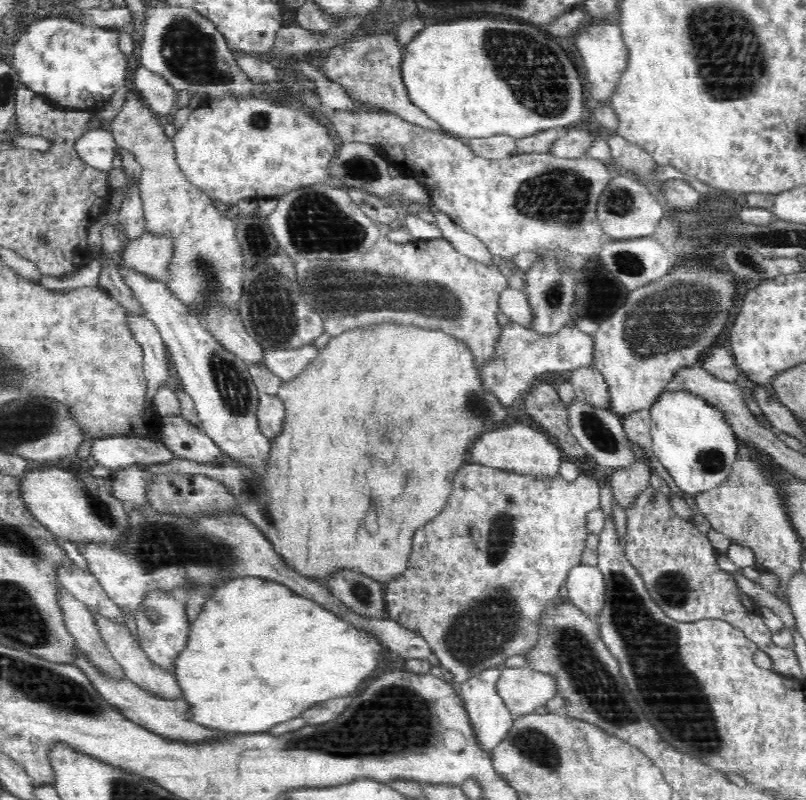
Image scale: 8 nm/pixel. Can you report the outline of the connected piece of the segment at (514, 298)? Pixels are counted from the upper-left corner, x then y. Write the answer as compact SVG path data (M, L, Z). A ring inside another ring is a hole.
M508 288L503 294L500 309L513 323L526 329L533 329L538 320L536 310L532 309L532 302L524 290Z

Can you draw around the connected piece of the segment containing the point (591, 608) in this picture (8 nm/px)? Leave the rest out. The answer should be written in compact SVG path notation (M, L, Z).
M579 565L566 577L568 599L582 612L598 619L607 604L607 583L598 568Z

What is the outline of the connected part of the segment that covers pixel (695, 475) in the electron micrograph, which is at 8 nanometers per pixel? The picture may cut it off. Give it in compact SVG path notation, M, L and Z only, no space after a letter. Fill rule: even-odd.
M662 392L649 411L649 454L658 457L682 492L694 496L710 491L732 474L740 445L718 409L690 393Z

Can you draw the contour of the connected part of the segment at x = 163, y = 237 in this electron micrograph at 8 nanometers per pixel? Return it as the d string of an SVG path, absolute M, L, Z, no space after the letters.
M146 231L135 242L127 244L124 262L145 272L150 278L168 284L171 278L169 266L175 257L175 238L171 232Z

